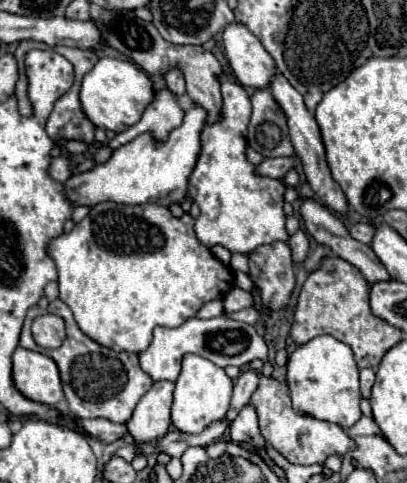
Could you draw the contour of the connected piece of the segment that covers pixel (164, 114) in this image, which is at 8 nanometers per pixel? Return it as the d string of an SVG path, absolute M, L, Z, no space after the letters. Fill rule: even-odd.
M161 90L155 94L155 100L143 112L141 120L135 126L127 128L125 132L117 134L115 138L107 140L107 148L115 150L115 148L131 142L133 138L137 138L143 132L155 134L155 138L159 138L159 142L163 142L163 138L167 138L167 134L171 134L171 130L175 126L179 126L179 122L183 122L183 114L185 112L179 108L173 94L169 90Z

